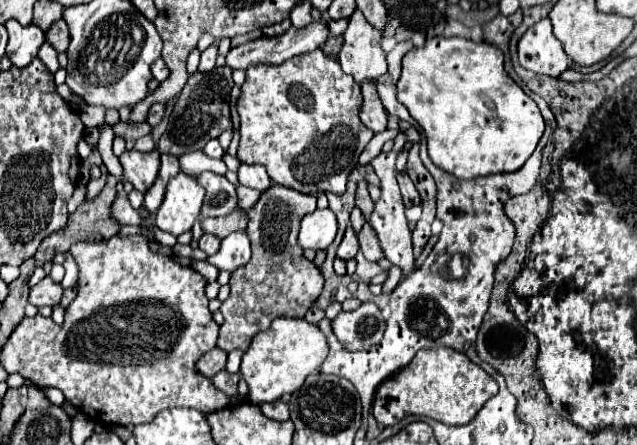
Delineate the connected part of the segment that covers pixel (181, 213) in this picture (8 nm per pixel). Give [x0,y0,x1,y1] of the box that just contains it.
[154,170,206,236]

